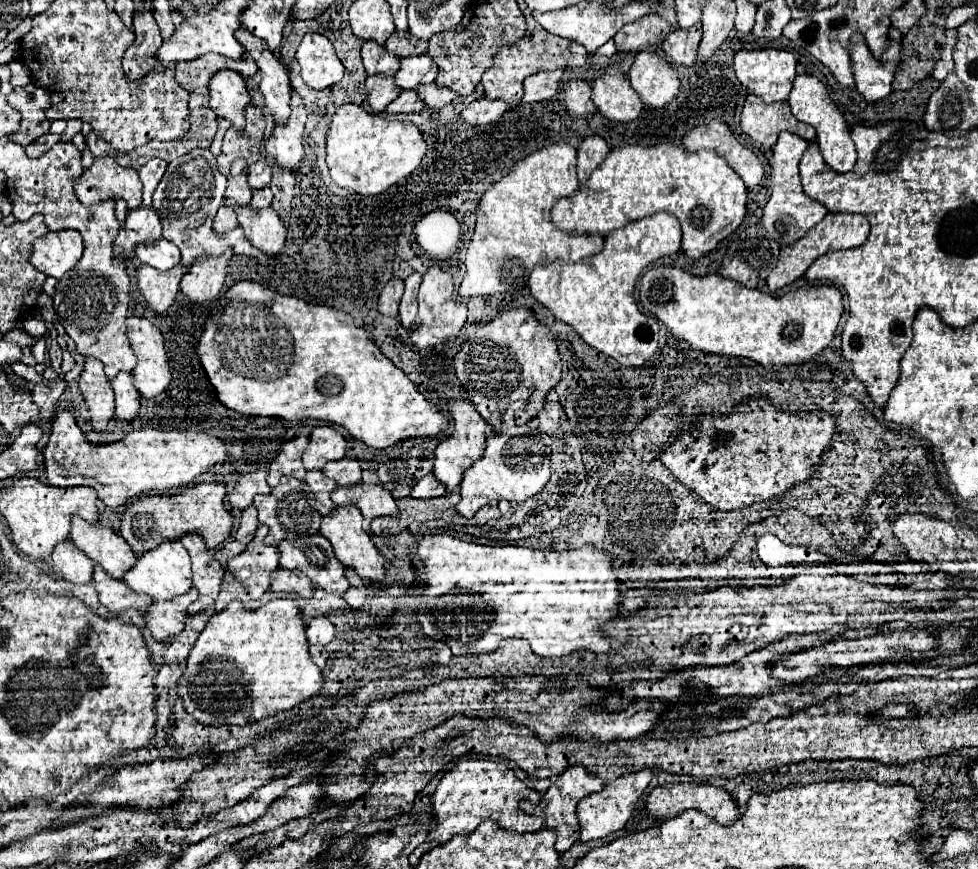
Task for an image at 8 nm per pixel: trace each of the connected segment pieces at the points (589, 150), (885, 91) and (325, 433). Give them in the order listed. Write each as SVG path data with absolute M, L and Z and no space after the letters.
M586 137L578 147L578 181L586 185L592 171L606 159L610 153L606 141L602 137Z
M852 39L852 65L858 93L868 103L886 99L892 93L894 71L900 65L900 43L890 41L890 47L880 59L874 59L864 39Z
M330 425L314 427L310 445L306 447L302 461L306 469L324 469L328 461L338 461L346 455L346 439Z

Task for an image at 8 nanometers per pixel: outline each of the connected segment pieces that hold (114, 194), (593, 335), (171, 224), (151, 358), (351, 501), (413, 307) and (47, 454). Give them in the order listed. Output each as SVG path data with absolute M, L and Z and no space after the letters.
M112 157L94 161L76 183L76 197L82 205L98 205L108 199L124 199L128 211L142 205L142 183L134 169L118 165Z
M660 211L656 215L638 219L636 223L630 223L628 227L624 227L620 231L612 231L612 235L608 235L608 239L604 239L604 249L600 251L600 255L592 257L590 261L584 261L584 263L548 263L544 267L536 267L530 275L528 287L540 305L544 305L558 321L572 325L574 331L592 349L616 359L624 367L644 365L658 347L660 327L658 327L658 321L654 321L654 319L650 319L638 311L634 297L638 277L656 259L678 253L680 241L682 241L680 221L674 215Z
M216 201L216 205L212 205L212 207L200 207L200 211L196 211L196 213L184 213L184 215L172 215L172 219L160 219L162 225L164 225L162 237L168 239L168 241L172 241L172 243L180 249L180 253L182 253L182 265L192 267L194 261L200 259L200 257L204 257L204 255L220 255L220 253L224 253L226 249L232 249L234 253L248 255L248 257L256 257L262 265L268 265L268 267L270 267L270 257L266 257L266 255L260 253L256 247L252 247L252 245L246 241L246 237L244 237L244 233L242 233L240 227L234 229L234 231L230 231L230 233L224 235L224 237L214 235L214 231L212 231L212 219L214 219L216 209L218 209L218 201Z
M128 317L126 333L138 357L138 365L132 371L134 385L142 397L154 399L164 393L172 381L162 333L144 317Z
M352 485L352 487L338 487L332 493L332 501L336 507L344 505L356 505L364 519L376 519L376 517L396 517L398 505L390 491L386 491L382 485Z
M412 273L404 283L406 283L406 289L404 289L404 295L402 295L402 301L400 301L400 321L402 321L402 327L404 329L410 329L410 323L414 321L416 317L416 311L418 311L418 301L416 301L416 295L418 295L418 287L420 287L420 273Z
M70 409L58 411L52 421L52 435L44 449L46 479L54 487L92 487L100 501L118 509L128 505L140 495L156 493L178 493L188 487L198 475L208 471L212 465L226 459L226 443L218 437L204 435L203 432L160 429L138 429L128 433L122 441L110 445L92 445L86 441L84 433L76 425Z

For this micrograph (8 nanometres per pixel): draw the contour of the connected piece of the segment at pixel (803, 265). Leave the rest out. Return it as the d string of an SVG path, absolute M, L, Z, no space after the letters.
M828 213L816 227L812 227L808 231L808 235L804 235L800 241L784 247L780 251L780 259L778 265L772 269L772 273L768 275L768 289L770 291L778 291L790 283L794 283L796 279L800 279L806 269L822 255L826 255L828 251L846 251L846 249L856 249L860 247L870 235L870 223L864 215L858 213Z

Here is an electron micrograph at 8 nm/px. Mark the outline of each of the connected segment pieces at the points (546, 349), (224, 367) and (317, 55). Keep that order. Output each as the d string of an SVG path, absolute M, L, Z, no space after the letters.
M514 309L486 323L470 341L466 341L454 357L456 377L478 413L494 431L502 427L502 415L510 403L520 403L516 409L516 425L536 417L548 391L560 381L560 355L552 335L542 327L528 309Z
M238 281L216 303L198 345L202 367L224 407L288 421L322 419L342 425L368 447L384 449L410 437L434 437L448 429L448 419L416 391L414 383L374 345L362 327L350 323L342 311L274 293L254 281Z
M306 33L298 45L296 59L300 63L300 75L312 89L326 89L336 85L344 67L334 51L334 45L328 37L320 33Z

